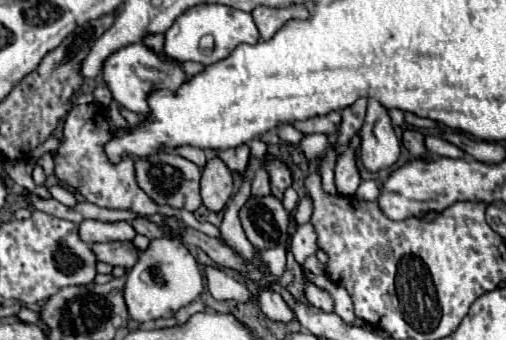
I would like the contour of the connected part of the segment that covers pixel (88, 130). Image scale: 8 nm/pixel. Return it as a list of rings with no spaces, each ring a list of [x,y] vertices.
[[[79,94],[71,106],[71,110],[65,114],[65,126],[61,146],[53,154],[55,158],[55,176],[61,180],[61,184],[79,190],[87,202],[109,208],[109,210],[131,210],[141,216],[162,214],[175,216],[185,226],[199,230],[210,237],[219,238],[218,227],[210,223],[201,223],[187,210],[177,210],[169,206],[155,204],[137,184],[135,172],[133,172],[133,160],[121,160],[119,164],[107,164],[103,160],[103,140],[107,140],[107,122],[93,122],[91,110],[99,110],[99,104],[93,100],[91,94]]]

